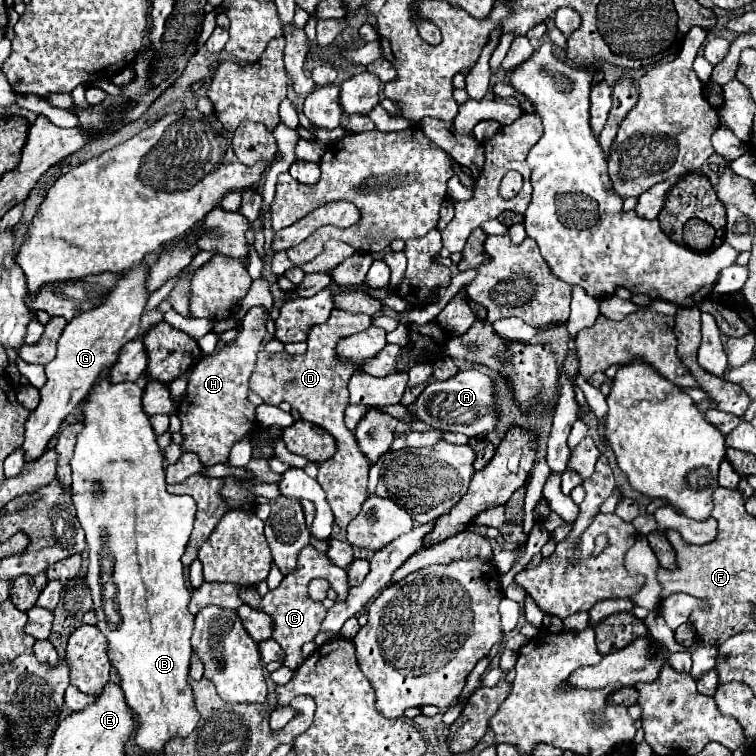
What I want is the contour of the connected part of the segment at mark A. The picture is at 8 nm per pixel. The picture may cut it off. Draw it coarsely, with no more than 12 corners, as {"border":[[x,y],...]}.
{"border":[[478,370],[434,380],[414,402],[436,430],[486,436],[492,380]]}

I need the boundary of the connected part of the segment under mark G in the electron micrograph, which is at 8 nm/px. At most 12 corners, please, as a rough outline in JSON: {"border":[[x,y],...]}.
{"border":[[148,268],[64,328],[22,444],[36,460],[138,336]]}

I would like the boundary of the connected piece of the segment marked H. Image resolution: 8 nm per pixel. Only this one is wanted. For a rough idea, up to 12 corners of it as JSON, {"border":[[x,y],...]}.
{"border":[[250,308],[178,404],[182,450],[228,462],[256,430],[248,380],[266,334]]}

